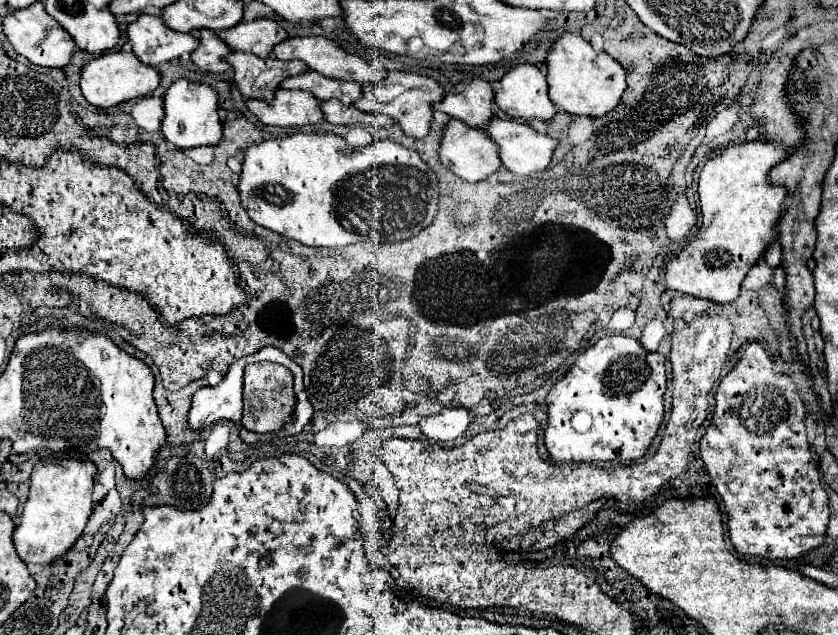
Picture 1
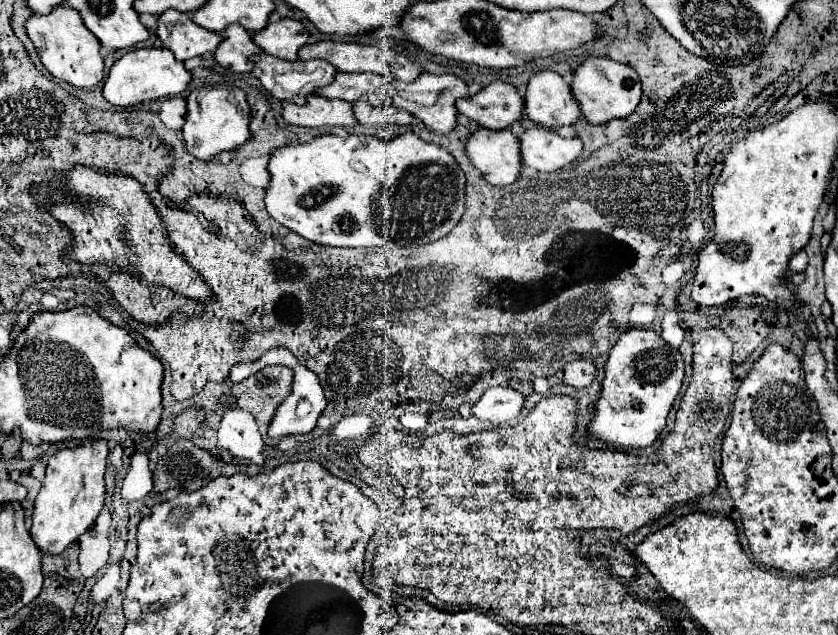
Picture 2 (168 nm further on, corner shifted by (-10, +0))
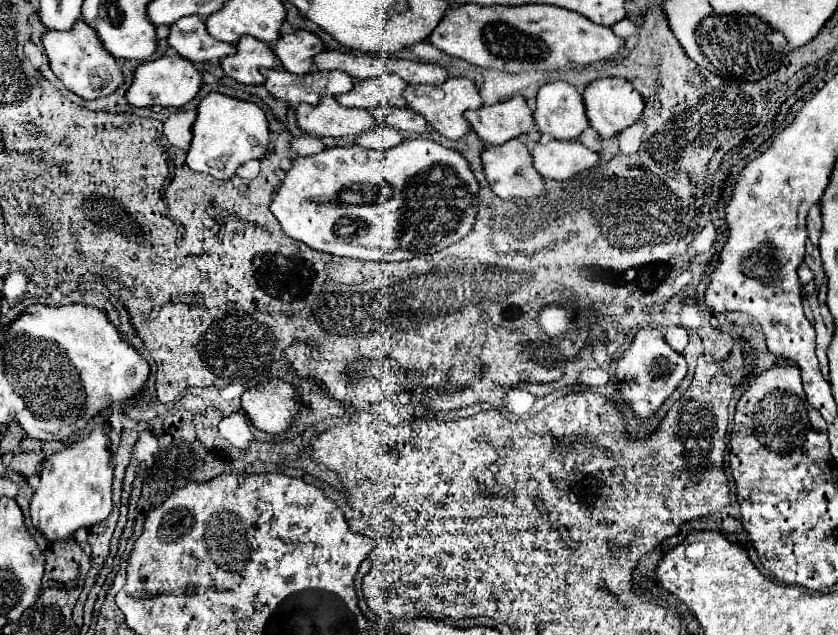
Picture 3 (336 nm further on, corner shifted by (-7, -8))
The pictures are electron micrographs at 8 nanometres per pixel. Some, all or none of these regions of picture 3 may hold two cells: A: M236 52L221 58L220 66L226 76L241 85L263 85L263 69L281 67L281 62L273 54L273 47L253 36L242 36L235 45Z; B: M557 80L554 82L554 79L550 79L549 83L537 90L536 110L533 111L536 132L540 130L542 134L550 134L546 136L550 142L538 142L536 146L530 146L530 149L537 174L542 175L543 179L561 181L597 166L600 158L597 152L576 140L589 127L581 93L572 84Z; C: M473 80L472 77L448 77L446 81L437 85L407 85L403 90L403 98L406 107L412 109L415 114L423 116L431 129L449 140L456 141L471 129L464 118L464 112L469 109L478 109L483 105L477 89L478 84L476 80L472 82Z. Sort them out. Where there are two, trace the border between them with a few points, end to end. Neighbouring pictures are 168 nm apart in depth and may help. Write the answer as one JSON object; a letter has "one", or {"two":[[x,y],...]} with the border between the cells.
{"A":"one","B":{"two":[[548,138],[562,139],[575,140]]},"C":"one"}

